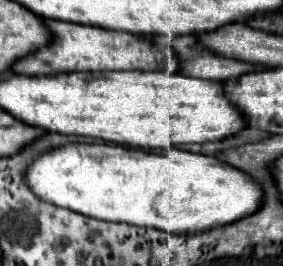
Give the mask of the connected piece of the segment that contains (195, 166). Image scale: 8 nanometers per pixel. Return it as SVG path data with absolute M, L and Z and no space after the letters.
M67 143L49 151L43 151L31 159L25 169L27 187L45 203L71 209L75 213L97 217L103 221L125 221L131 225L155 227L169 233L205 231L237 221L243 215L253 213L259 207L259 187L239 169L219 161L217 157L171 149L165 153L147 153L141 149L129 149L121 145L105 143Z

